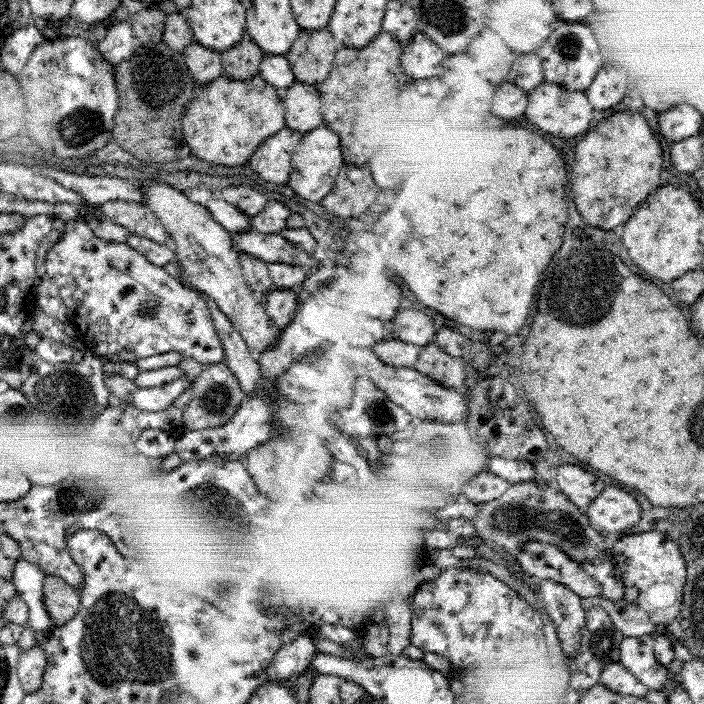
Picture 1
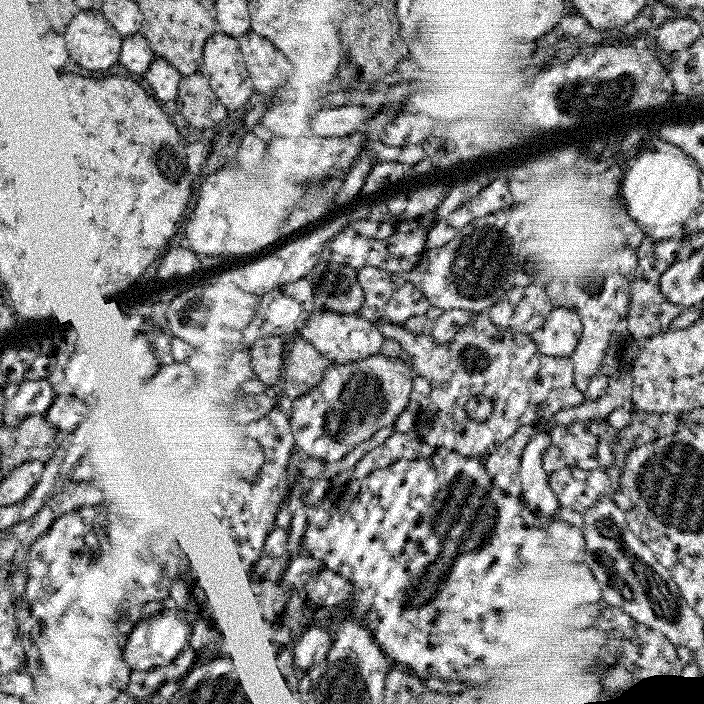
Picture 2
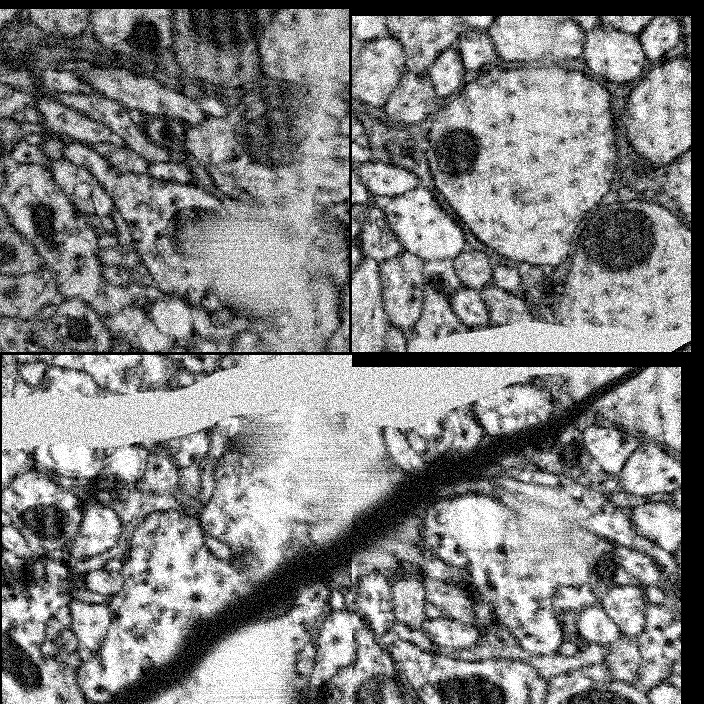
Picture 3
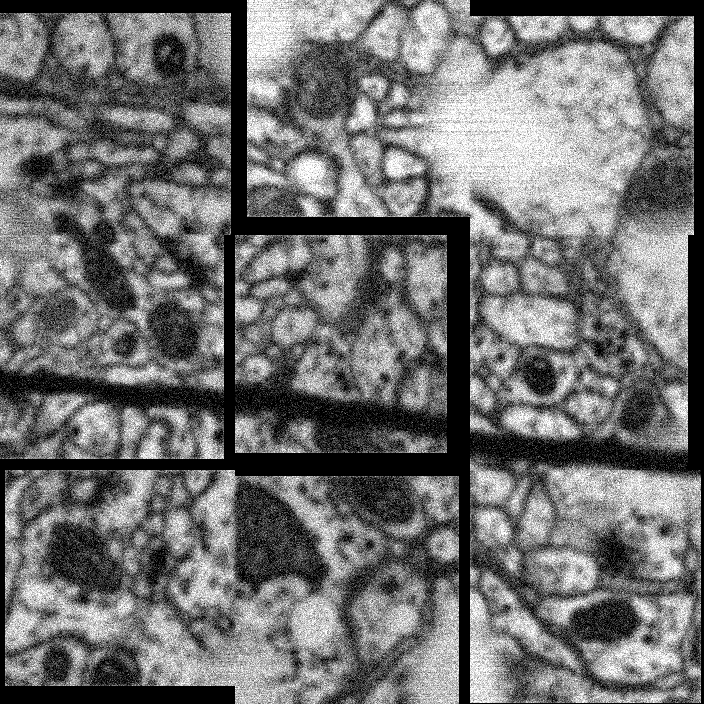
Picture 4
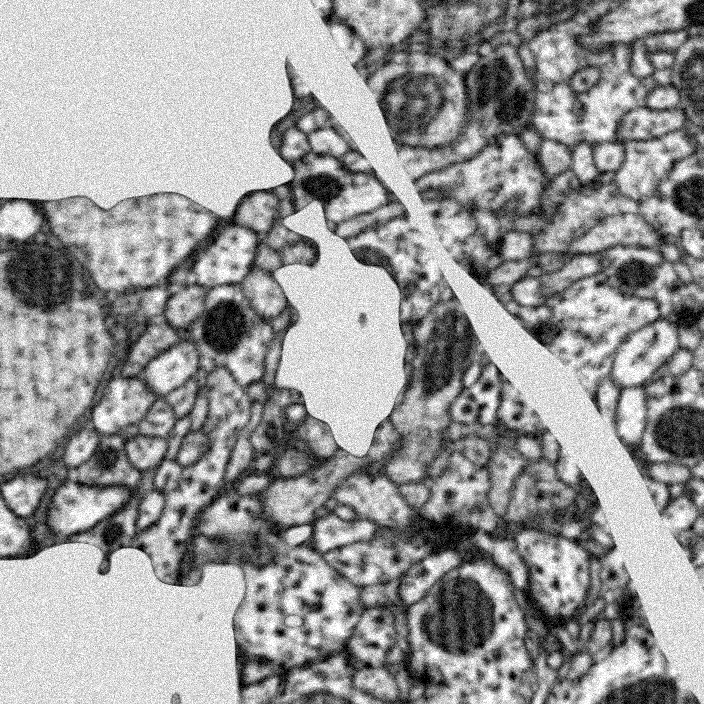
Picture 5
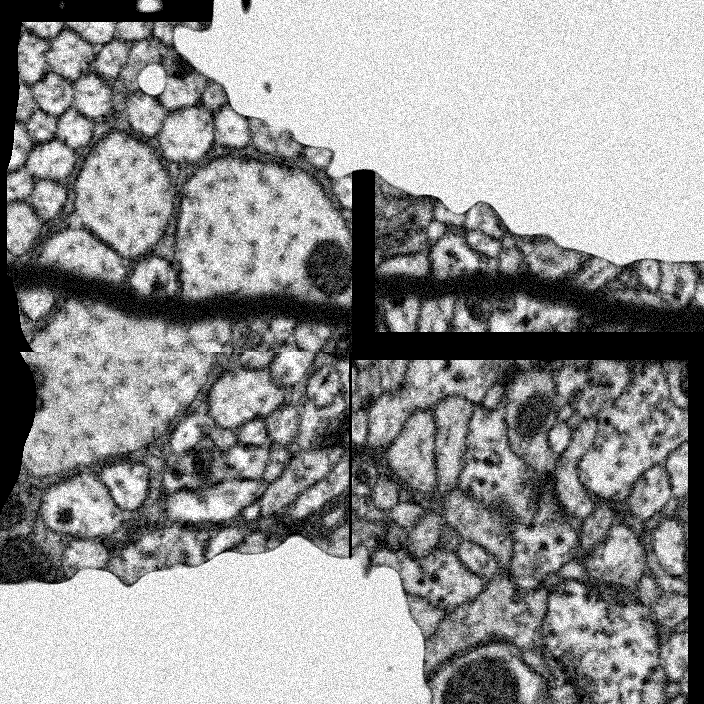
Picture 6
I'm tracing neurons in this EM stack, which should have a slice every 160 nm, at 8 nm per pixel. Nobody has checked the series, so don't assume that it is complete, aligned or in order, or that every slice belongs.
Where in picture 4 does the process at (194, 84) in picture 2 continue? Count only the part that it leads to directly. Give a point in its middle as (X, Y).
(465, 63)

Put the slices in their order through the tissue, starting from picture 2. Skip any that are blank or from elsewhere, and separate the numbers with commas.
2, 1, 4, 3, 6, 5

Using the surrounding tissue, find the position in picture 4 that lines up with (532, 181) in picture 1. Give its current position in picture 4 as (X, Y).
(613, 100)

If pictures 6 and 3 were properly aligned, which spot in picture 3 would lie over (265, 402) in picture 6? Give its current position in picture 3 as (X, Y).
(512, 421)

